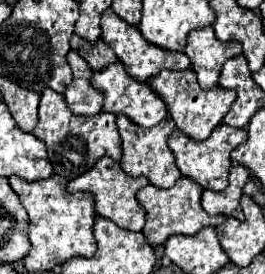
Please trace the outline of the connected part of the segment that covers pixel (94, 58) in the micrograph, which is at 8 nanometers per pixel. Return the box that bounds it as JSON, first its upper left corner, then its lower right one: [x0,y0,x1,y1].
[70,35,116,71]

